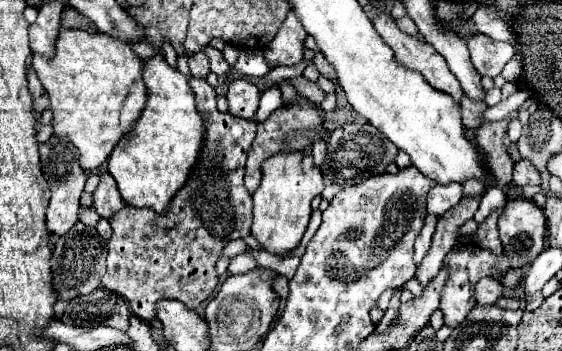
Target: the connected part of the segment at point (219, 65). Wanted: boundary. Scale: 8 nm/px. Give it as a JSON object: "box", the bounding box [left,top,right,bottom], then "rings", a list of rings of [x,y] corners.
{"box":[202,44,230,76],"rings":[[[208,44],[208,46],[202,48],[202,52],[208,56],[208,60],[210,60],[210,70],[212,70],[214,74],[222,76],[222,74],[226,74],[226,72],[230,70],[230,66],[228,66],[228,62],[224,60],[224,56],[222,56],[220,50],[216,50],[216,48],[212,48],[212,46]]]}

